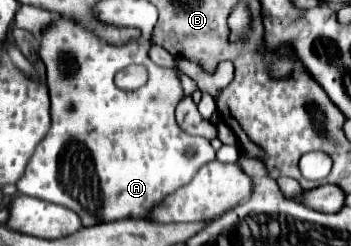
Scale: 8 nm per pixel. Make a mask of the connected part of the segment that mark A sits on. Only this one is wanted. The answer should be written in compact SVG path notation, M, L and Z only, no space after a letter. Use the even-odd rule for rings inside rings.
M57 17L55 21L51 21L43 31L41 31L41 47L39 47L39 55L47 67L47 87L49 87L49 95L51 95L51 129L49 129L49 135L41 141L41 147L33 153L31 161L27 163L27 169L25 169L25 175L17 181L17 189L23 193L23 195L29 195L29 197L37 197L37 199L43 199L43 201L49 201L49 203L57 203L57 205L63 205L63 207L69 207L71 211L75 211L83 225L97 225L97 223L105 223L105 221L117 221L117 219L123 219L123 217L137 217L137 219L143 219L147 217L147 209L151 209L153 205L157 205L165 195L173 193L177 187L185 185L191 177L193 177L193 171L197 171L197 167L201 167L203 163L207 161L213 161L215 159L215 151L213 147L209 145L209 141L199 141L197 137L191 137L191 135L185 135L185 131L181 131L181 127L177 127L175 123L175 107L177 103L183 99L183 87L181 87L181 79L179 79L179 71L177 69L165 69L165 67L159 67L155 65L151 59L149 59L149 49L151 49L151 37L153 35L141 35L137 39L131 39L127 43L121 43L121 45L111 45L107 43L105 39L101 39L99 35L95 35L93 31L89 31L87 27L83 27L81 23L77 23L75 19L71 17ZM129 65L145 65L147 71L149 71L149 81L145 87L137 89L137 91L123 91L123 89L117 89L115 83L113 83L113 77L117 75L117 71L121 67L129 67Z

